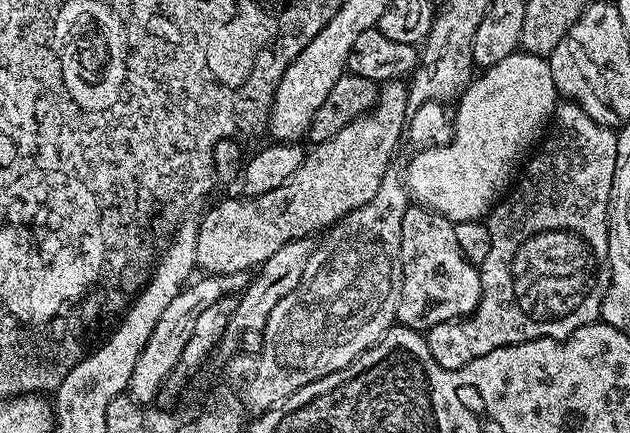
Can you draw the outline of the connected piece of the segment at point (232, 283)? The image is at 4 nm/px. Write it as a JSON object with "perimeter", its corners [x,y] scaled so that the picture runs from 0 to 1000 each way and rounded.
{"perimeter":[[[379,626],[375,635],[337,635],[321,642],[311,642],[302,658],[292,663],[286,681],[275,686],[275,695],[268,695],[268,704],[262,711],[262,723],[256,723],[249,751],[243,751],[243,769],[237,769],[237,783],[224,806],[202,894],[202,903],[219,931],[238,935],[248,928],[254,894],[265,882],[287,834],[287,813],[294,808],[294,788],[300,788],[300,769],[306,769],[313,732],[319,732],[319,723],[325,723],[325,714],[332,714],[332,704],[343,700],[352,681],[384,674],[395,651],[394,628],[389,626]]]}

